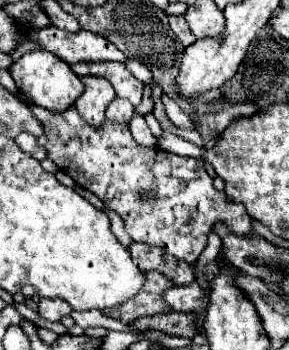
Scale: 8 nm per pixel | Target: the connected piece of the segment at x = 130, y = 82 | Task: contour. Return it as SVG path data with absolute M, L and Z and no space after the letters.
M94 62L94 64L72 64L70 66L76 76L104 76L106 80L110 80L110 84L116 90L116 96L130 100L134 106L140 104L142 100L142 90L144 84L138 82L132 72L128 72L128 68L124 64L116 64L116 62Z

